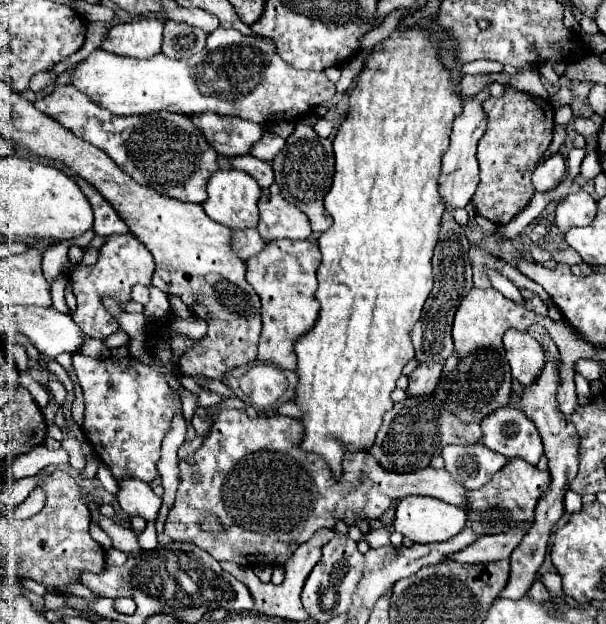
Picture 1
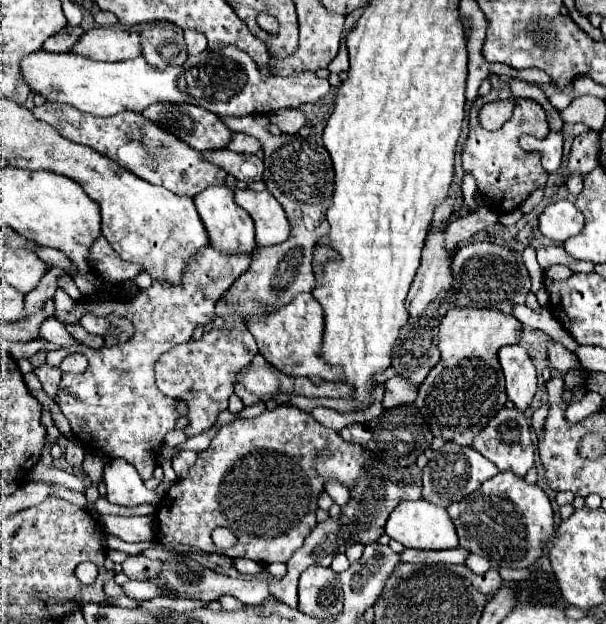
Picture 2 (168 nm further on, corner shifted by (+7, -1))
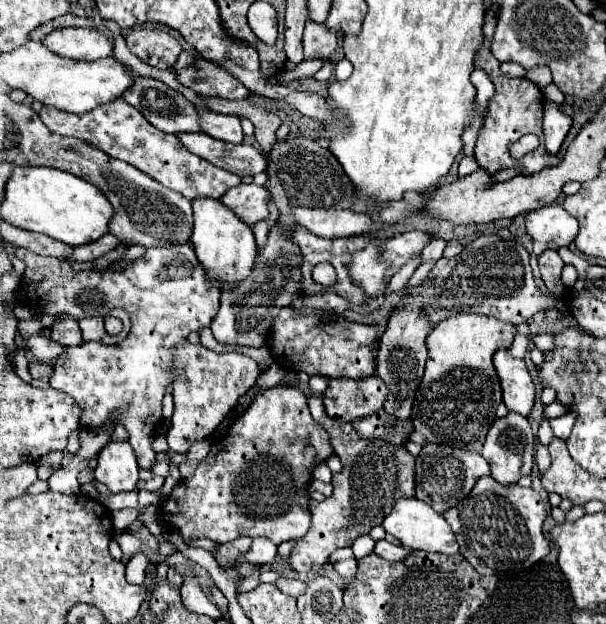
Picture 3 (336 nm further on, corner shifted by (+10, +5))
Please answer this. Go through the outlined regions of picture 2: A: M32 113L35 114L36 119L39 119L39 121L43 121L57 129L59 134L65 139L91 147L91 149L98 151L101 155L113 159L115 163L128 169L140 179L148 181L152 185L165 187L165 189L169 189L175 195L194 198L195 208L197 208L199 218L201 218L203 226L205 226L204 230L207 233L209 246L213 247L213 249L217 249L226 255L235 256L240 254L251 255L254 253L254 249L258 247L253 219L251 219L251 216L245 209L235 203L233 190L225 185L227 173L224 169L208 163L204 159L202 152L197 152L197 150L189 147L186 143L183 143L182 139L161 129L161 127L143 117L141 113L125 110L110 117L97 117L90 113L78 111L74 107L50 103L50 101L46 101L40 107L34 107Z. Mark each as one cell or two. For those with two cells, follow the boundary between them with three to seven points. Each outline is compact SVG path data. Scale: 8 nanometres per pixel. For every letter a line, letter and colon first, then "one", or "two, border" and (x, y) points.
A: two, border (224, 184), (212, 184), (201, 190), (194, 198)

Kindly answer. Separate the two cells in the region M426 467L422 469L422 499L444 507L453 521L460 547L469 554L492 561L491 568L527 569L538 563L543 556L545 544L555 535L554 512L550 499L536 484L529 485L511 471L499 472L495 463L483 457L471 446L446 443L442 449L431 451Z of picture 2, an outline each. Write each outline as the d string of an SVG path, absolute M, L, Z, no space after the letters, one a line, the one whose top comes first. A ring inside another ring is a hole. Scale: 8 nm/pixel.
M448 442L442 449L430 453L429 462L422 469L422 499L444 507L445 510L452 504L466 499L468 495L472 495L484 481L499 473L495 463L483 457L471 446L457 446L457 444Z
M511 471L499 472L484 481L466 499L446 510L453 521L460 547L469 554L492 561L491 568L527 569L538 563L545 544L555 535L550 499L536 484L529 485Z

